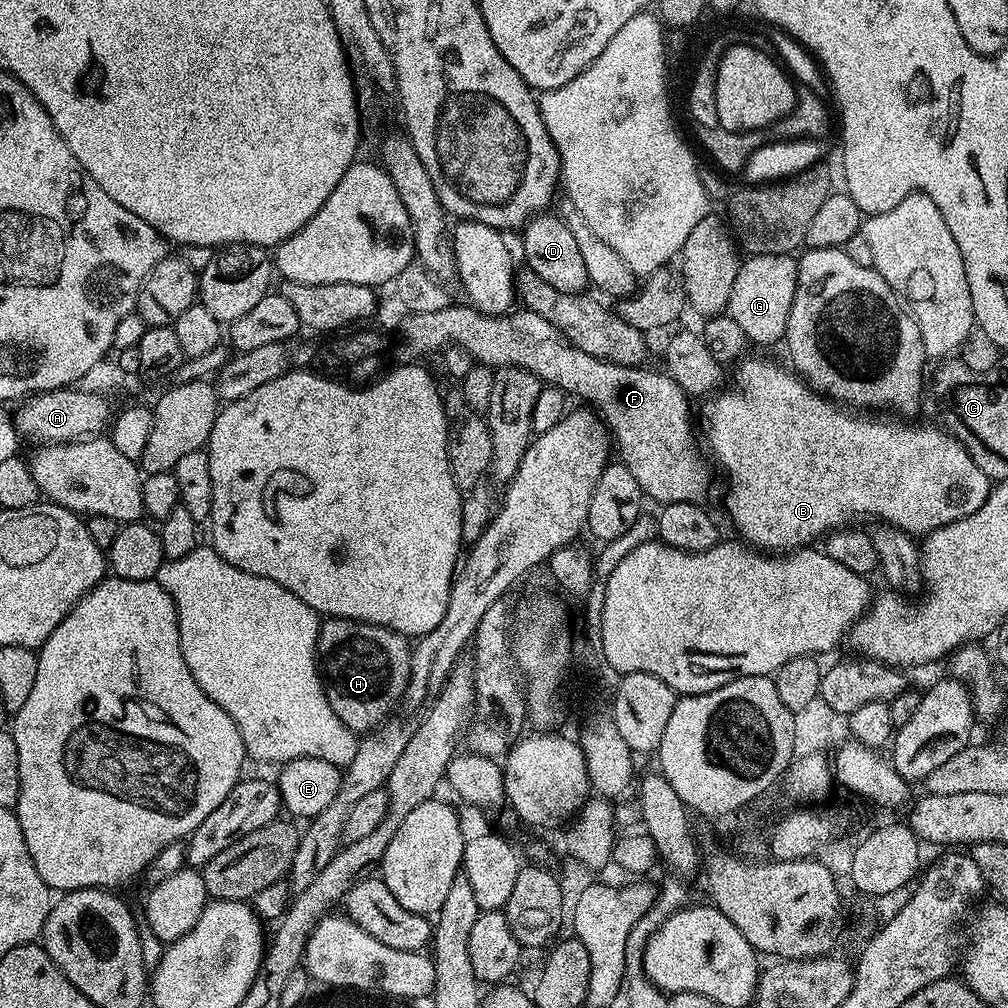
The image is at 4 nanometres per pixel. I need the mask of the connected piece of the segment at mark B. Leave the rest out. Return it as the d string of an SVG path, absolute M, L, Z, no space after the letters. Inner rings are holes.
M744 358L735 365L736 377L723 390L709 395L703 401L704 409L699 409L698 424L704 427L702 440L708 443L708 452L720 463L722 471L728 475L728 493L724 496L724 508L732 519L734 527L740 531L739 539L747 542L757 550L763 550L768 554L784 554L789 550L795 550L811 545L812 540L823 537L829 532L845 527L851 516L869 516L872 522L883 522L891 527L900 528L913 538L923 538L935 528L946 526L955 520L966 518L978 510L986 502L990 491L990 481L978 466L974 466L974 458L970 458L968 451L956 441L956 437L939 427L931 428L928 424L912 425L900 418L885 418L880 414L857 414L847 407L841 406L835 400L829 400L827 396L815 392L805 380L801 380L795 371L783 368L772 360L748 360Z

